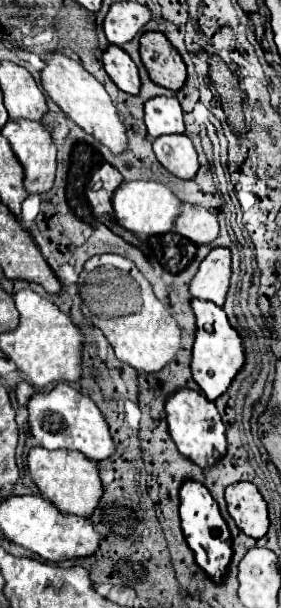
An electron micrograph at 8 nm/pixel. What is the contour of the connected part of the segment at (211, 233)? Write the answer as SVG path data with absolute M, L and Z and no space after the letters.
M184 203L182 215L178 217L178 223L176 223L176 233L180 233L182 237L188 237L198 245L212 243L220 233L218 217L200 205Z

